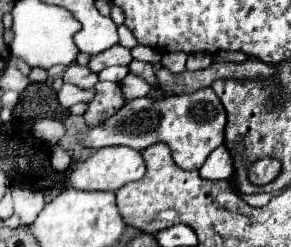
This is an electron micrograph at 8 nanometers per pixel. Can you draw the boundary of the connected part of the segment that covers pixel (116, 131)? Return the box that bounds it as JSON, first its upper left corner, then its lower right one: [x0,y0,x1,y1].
[78,87,226,169]

